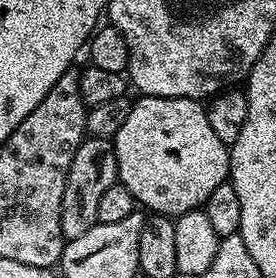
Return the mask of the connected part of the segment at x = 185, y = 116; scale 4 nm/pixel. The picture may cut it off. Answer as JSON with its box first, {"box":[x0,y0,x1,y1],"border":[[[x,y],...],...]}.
{"box":[112,95,230,217],"border":[[[142,95],[131,102],[128,118],[120,125],[112,142],[118,182],[132,193],[135,204],[150,213],[177,217],[199,210],[216,185],[227,182],[230,174],[228,144],[216,137],[212,125],[208,125],[206,112],[207,108],[196,99]]]}

